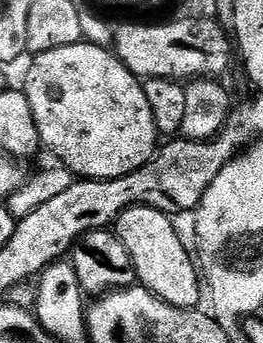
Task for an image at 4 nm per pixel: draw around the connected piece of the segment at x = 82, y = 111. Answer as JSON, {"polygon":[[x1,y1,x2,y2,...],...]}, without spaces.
{"polygon":[[82,40,66,48,54,48,54,52,42,52,31,61,32,67,22,89,30,100,30,112,34,112,34,124,38,124,41,143,60,157,59,165,69,174,94,182,114,180,138,172,138,168,156,155,158,131,141,79,130,73,111,49]]}

